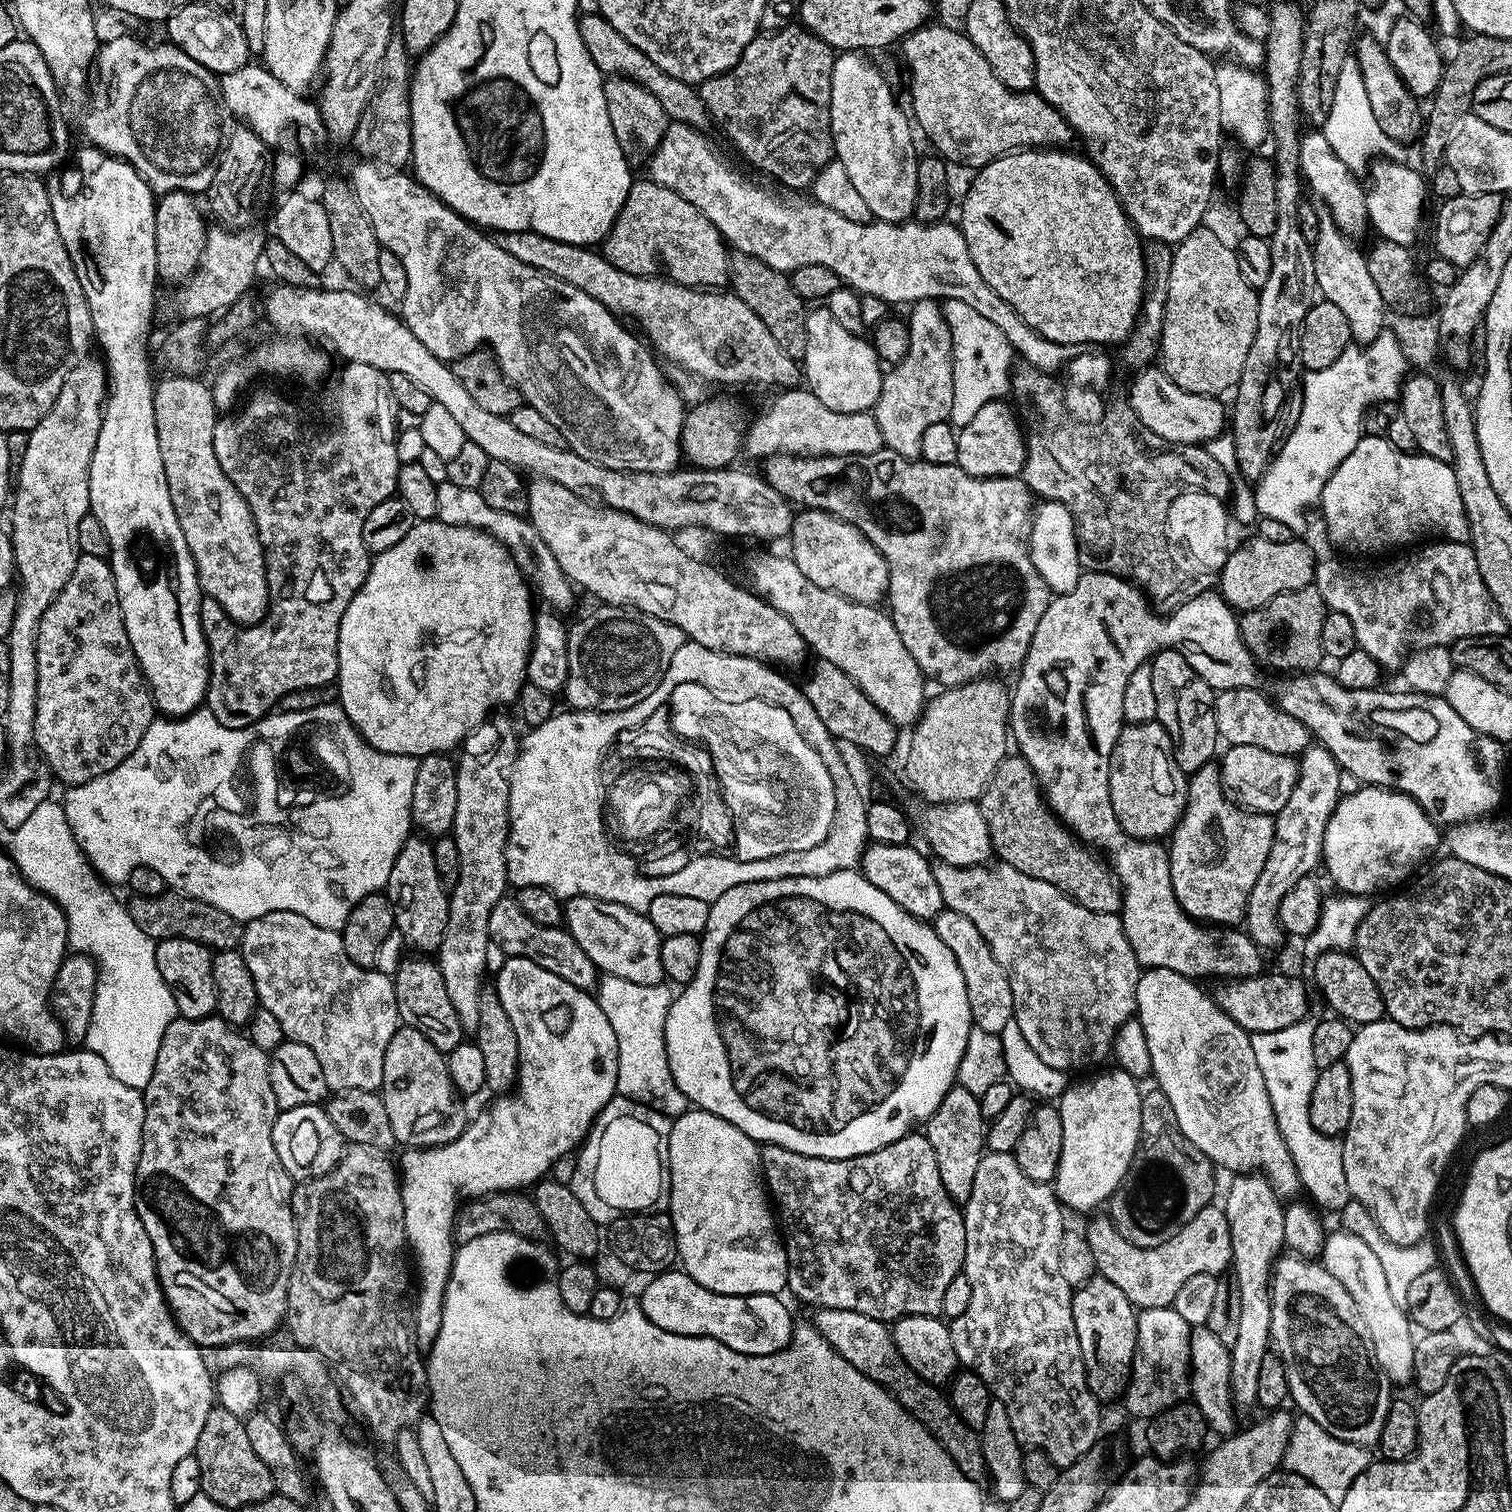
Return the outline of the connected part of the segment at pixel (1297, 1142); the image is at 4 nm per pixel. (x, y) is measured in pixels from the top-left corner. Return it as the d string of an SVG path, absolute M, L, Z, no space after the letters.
M1311 1019L1296 1022L1284 1030L1273 1033L1254 1033L1251 1035L1254 1046L1254 1059L1258 1061L1258 1070L1262 1070L1262 1078L1266 1082L1266 1092L1270 1094L1270 1104L1278 1126L1282 1130L1282 1138L1290 1150L1290 1158L1294 1158L1294 1166L1300 1175L1300 1187L1306 1193L1307 1199L1317 1209L1325 1213L1340 1214L1343 1208L1352 1200L1350 1186L1346 1186L1346 1169L1342 1166L1343 1143L1335 1136L1323 1136L1310 1122L1310 1094L1314 1090L1317 1066L1314 1062L1312 1039L1314 1038L1314 1023Z

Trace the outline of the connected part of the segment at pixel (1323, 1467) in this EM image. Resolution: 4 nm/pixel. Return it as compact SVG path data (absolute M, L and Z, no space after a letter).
M1301 1415L1292 1425L1283 1467L1289 1472L1297 1472L1302 1478L1318 1486L1318 1490L1322 1490L1322 1494L1326 1494L1330 1502L1338 1505L1342 1502L1342 1498L1346 1498L1346 1490L1350 1490L1354 1478L1358 1478L1358 1474L1362 1474L1362 1470L1368 1468L1370 1463L1368 1452L1369 1449L1365 1445L1351 1444L1334 1438L1334 1434L1322 1430L1318 1422L1314 1422L1306 1415Z

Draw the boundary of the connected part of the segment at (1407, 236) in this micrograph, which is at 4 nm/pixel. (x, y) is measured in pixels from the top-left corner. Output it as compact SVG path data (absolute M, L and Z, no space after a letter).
M1380 158L1371 165L1367 173L1366 195L1368 198L1368 220L1371 227L1376 228L1376 236L1381 240L1398 242L1409 246L1415 245L1416 231L1420 228L1420 219L1424 216L1424 192L1426 196L1426 180L1419 171L1415 172L1412 168L1407 168L1404 164L1395 164L1397 161L1392 158Z

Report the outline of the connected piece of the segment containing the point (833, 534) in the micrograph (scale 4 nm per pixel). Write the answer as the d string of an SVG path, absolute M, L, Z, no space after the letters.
M817 508L797 511L792 518L792 561L822 590L842 594L859 604L879 605L888 595L886 558L853 524Z

